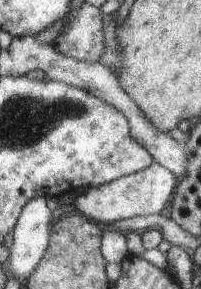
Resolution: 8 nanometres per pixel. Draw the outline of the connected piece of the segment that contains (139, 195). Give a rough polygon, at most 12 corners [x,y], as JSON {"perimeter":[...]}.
{"perimeter":[[155,162],[77,197],[78,211],[107,225],[161,213],[178,175]]}

